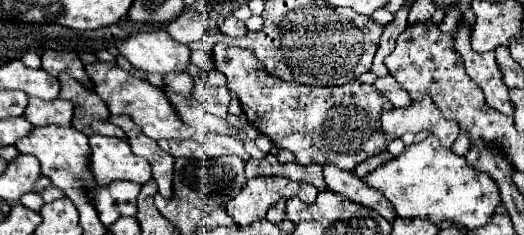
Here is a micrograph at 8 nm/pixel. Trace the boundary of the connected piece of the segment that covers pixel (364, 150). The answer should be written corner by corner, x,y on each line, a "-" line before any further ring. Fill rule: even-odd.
217,43
213,55
215,55
215,69
227,77
227,89
237,93
243,113
247,115
247,121
251,121
251,125
257,131
269,135
277,149
289,149
299,165
333,163
343,171
353,171
353,167
357,167
365,159
387,151
387,145
393,141
391,135
385,135
381,131
381,115
385,111
391,111
393,105
373,85
365,85
355,79
343,87
309,87
269,75
249,49
225,47
223,43

